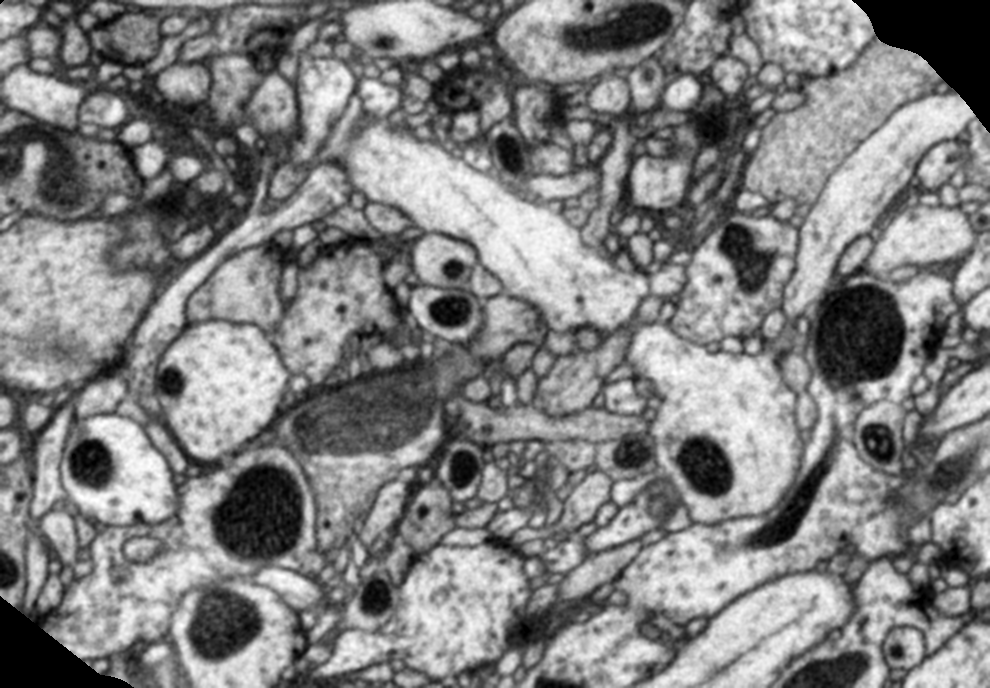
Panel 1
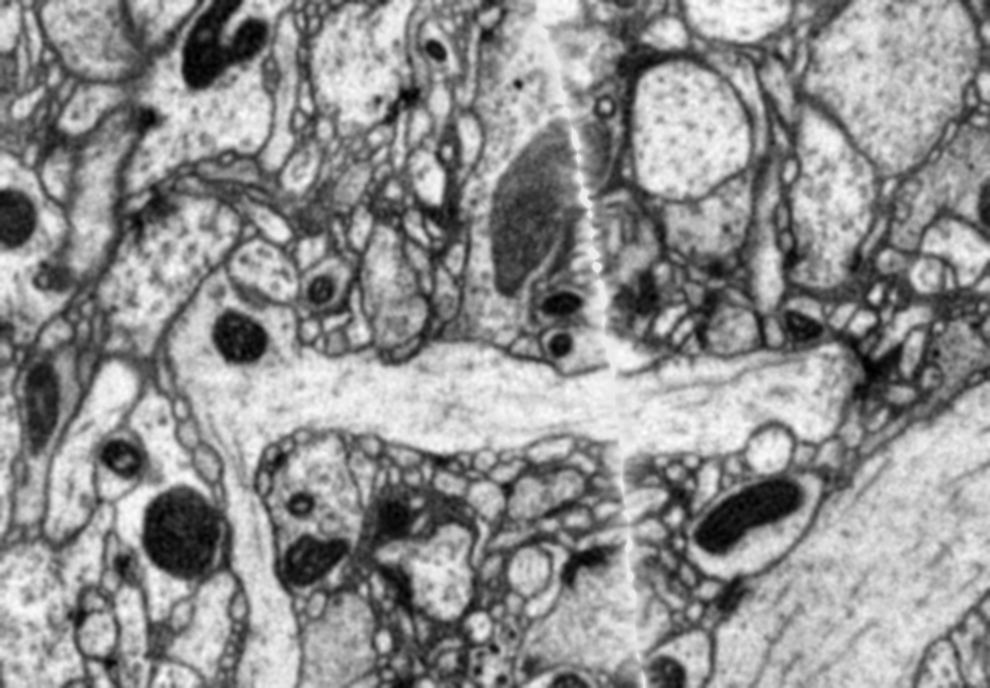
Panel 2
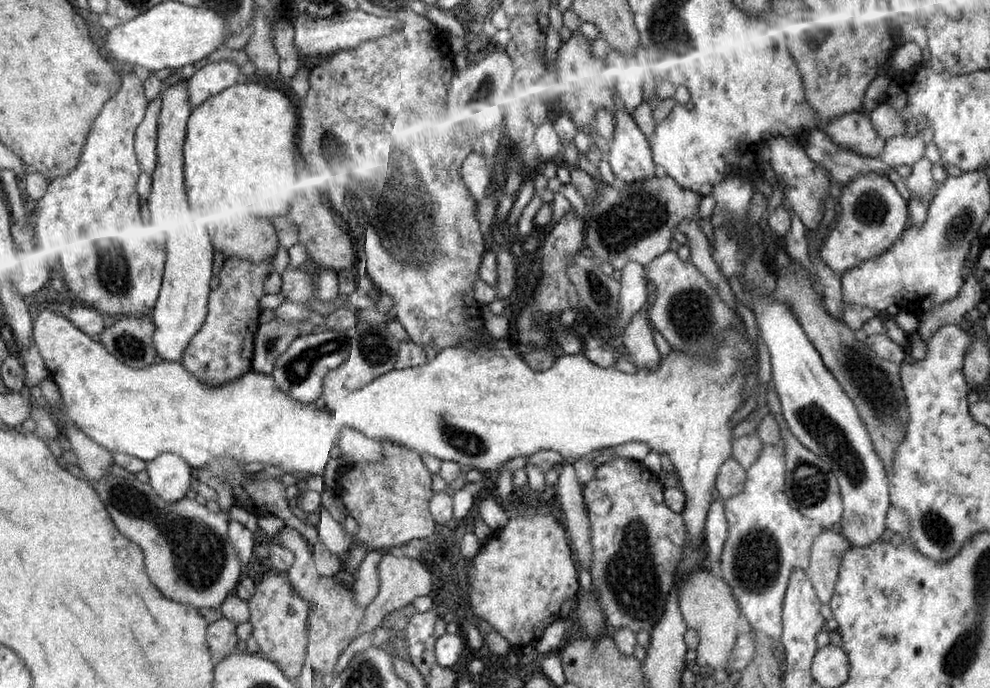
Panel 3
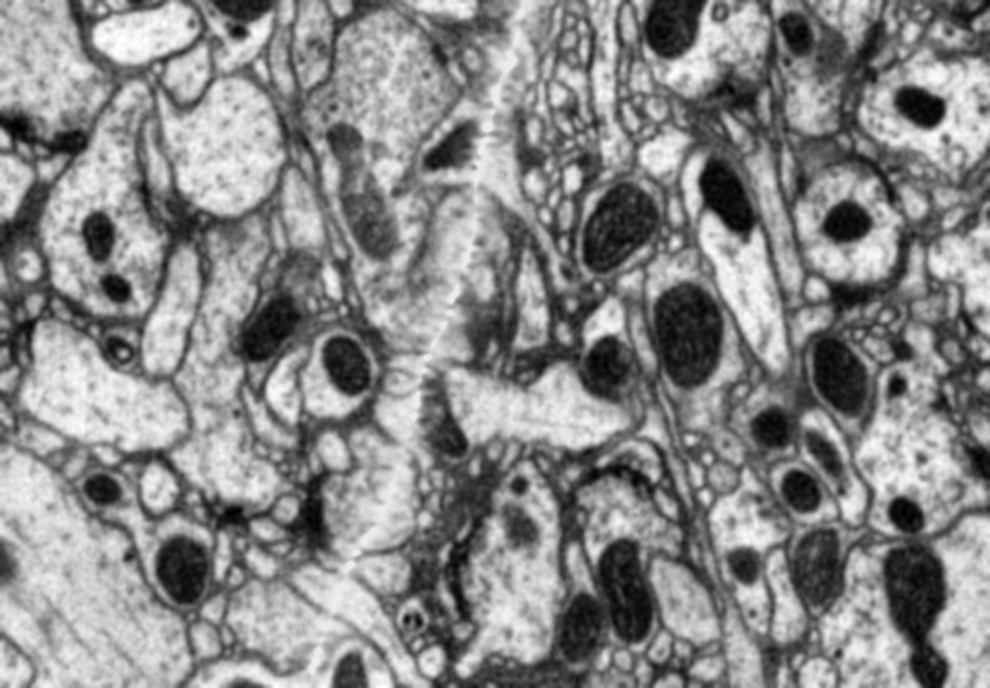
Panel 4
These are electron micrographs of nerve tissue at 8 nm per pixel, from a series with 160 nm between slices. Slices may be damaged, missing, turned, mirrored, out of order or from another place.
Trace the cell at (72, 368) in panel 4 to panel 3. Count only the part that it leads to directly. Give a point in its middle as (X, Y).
(481, 408)

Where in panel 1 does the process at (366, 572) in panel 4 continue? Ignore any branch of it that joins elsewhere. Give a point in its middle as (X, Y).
(612, 95)

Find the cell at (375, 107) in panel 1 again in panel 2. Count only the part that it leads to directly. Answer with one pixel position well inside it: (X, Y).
(707, 476)

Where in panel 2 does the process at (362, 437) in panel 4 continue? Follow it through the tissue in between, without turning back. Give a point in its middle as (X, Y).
(532, 497)

